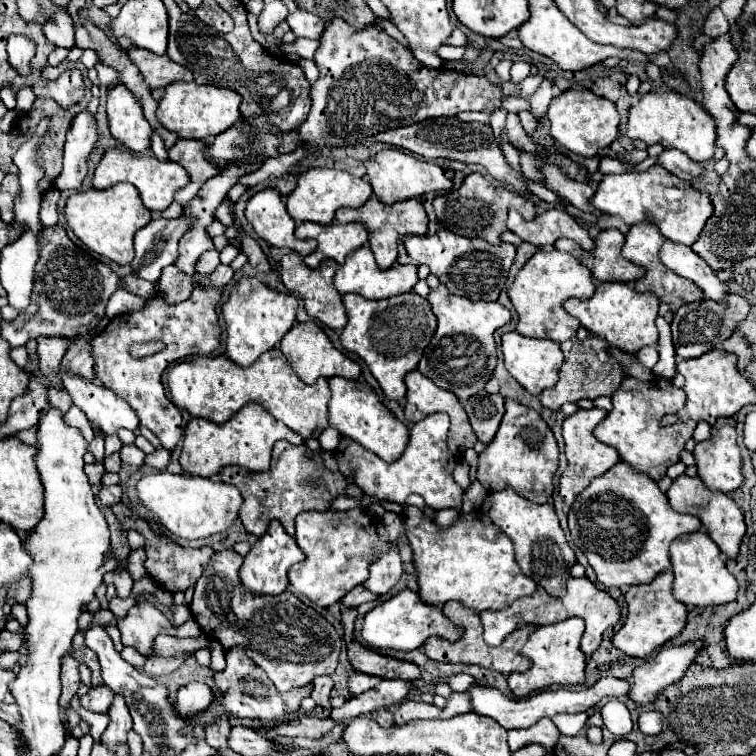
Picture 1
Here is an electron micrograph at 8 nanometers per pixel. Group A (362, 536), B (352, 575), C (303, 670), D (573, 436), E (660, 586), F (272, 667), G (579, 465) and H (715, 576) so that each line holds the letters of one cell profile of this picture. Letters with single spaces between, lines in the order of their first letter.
A B
C F
D G
E
H

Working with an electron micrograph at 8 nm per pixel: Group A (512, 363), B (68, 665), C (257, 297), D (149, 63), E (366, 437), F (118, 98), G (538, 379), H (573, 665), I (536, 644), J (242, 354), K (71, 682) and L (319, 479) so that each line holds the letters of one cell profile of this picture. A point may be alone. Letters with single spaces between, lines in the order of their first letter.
A G
B K
C J
D
E
F
H I
L

